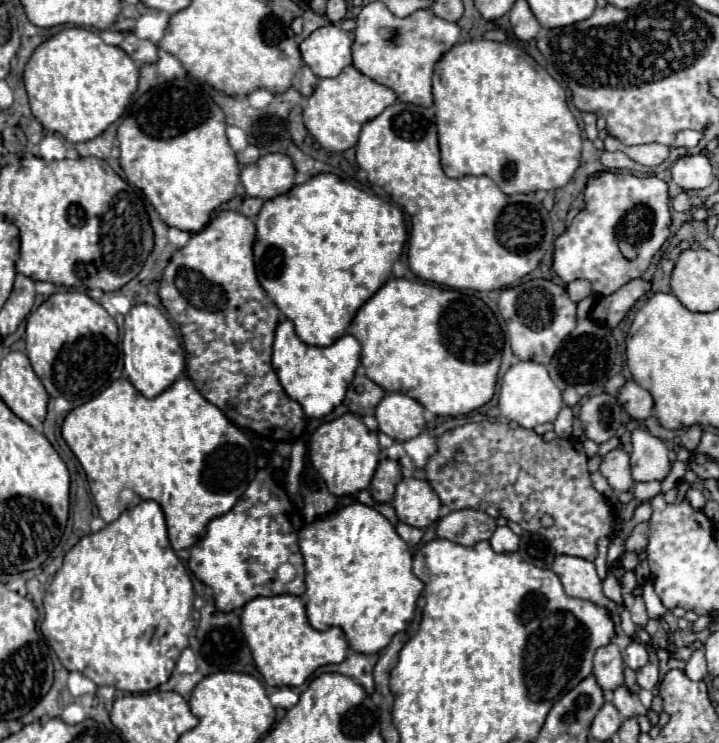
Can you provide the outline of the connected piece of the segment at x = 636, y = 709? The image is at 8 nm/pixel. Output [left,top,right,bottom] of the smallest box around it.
[610,686,646,718]

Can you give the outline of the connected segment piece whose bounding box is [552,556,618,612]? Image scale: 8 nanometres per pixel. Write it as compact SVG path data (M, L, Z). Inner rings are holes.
M556 556L552 570L562 580L564 592L574 598L590 600L598 606L610 608L610 612L616 612L618 604L604 596L602 582L596 574L594 562L578 558L578 556Z

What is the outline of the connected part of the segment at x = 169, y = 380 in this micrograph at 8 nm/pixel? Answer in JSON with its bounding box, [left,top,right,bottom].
[124,304,184,398]

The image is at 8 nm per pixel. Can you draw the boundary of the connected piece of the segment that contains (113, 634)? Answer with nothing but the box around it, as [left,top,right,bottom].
[40,500,194,692]

